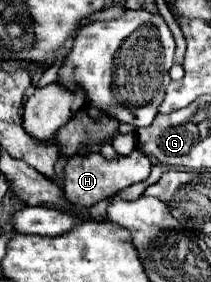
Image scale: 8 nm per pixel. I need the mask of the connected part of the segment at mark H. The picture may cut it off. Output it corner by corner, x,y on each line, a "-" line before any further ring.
133,150
127,156
117,156
113,160
107,160
99,152
91,152
87,156
75,154
71,160
67,160
63,190
65,190
65,196
69,202
73,202
75,206
87,208
87,206
97,204
99,200
109,198
111,194
115,194
127,186
133,186
133,184
145,180
149,176
149,172
151,172
151,160
149,160
149,156
145,156
139,150

